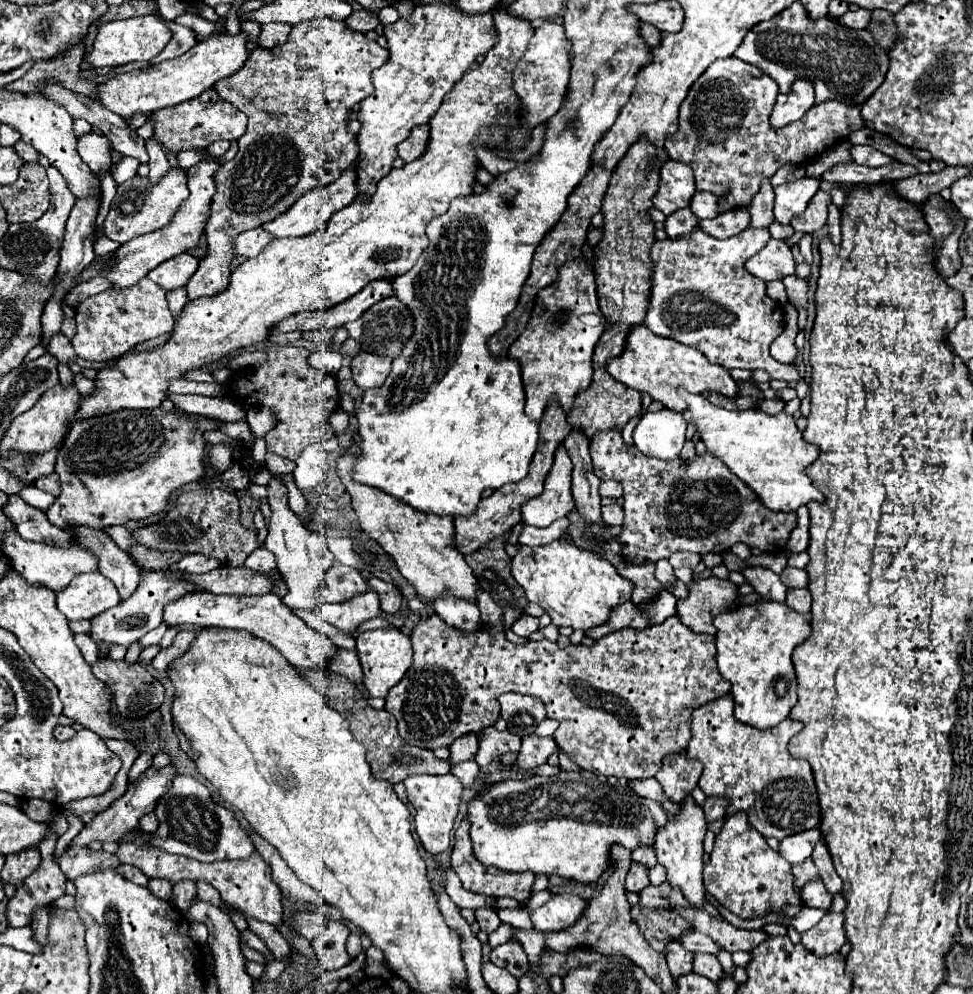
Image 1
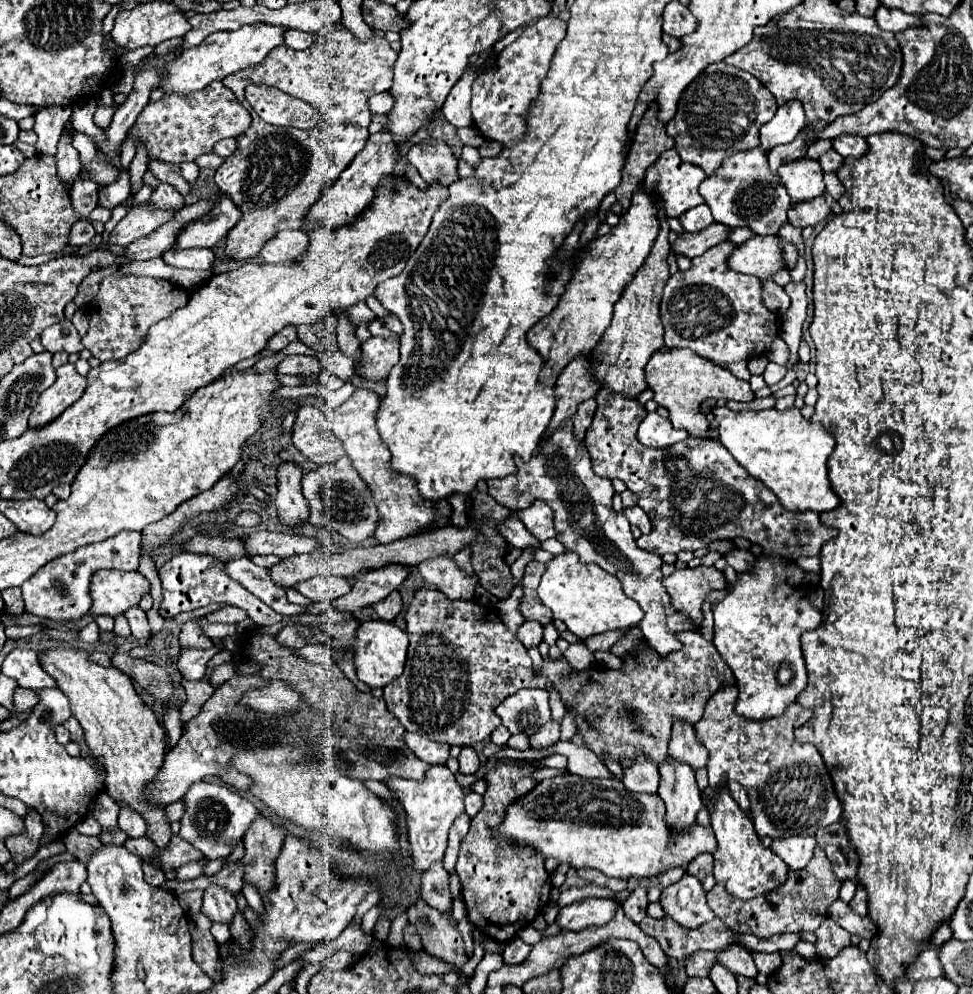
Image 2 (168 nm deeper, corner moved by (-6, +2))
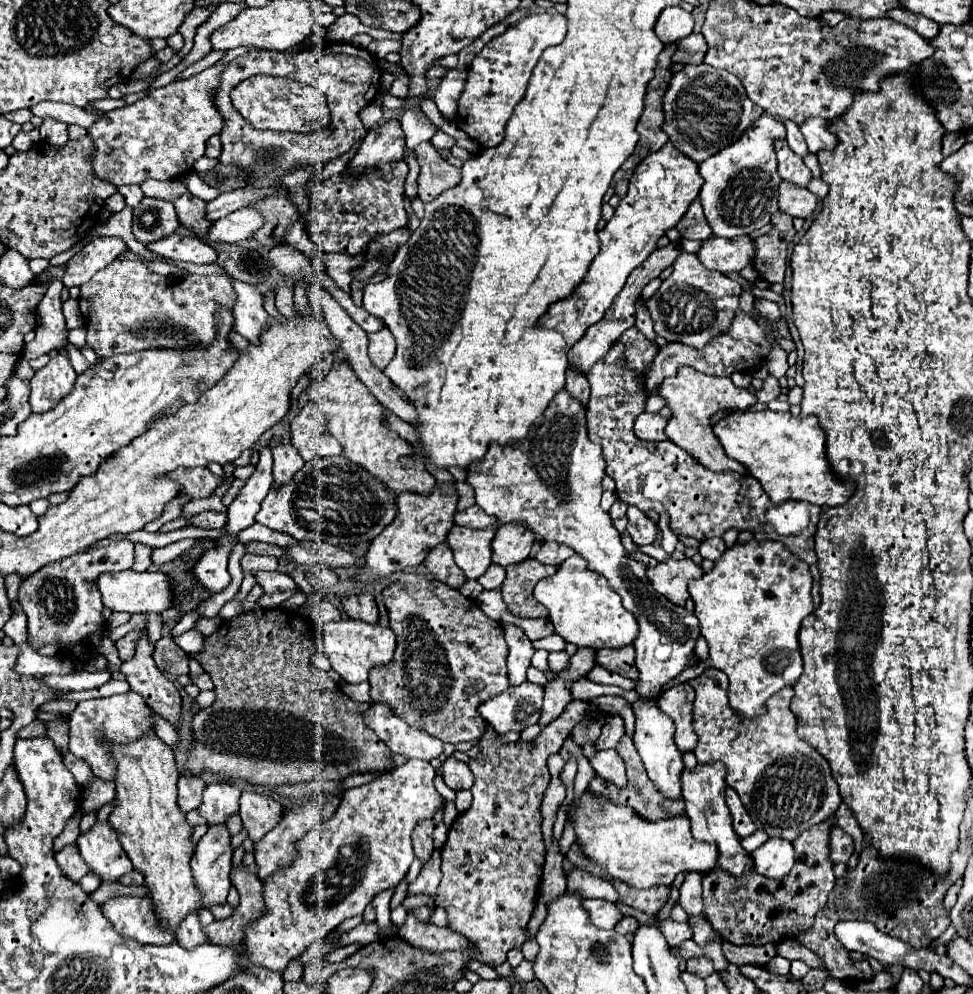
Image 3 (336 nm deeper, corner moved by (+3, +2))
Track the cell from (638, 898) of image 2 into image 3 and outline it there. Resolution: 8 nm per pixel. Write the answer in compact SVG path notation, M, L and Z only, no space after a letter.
M624 917L618 925L616 925L616 933L620 933L620 935L624 935L628 941L632 941L632 937L634 937L634 933L636 933L636 929L638 929L638 921L634 919L634 917Z

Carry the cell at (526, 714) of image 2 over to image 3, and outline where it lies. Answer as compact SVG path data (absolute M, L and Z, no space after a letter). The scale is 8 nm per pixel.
M526 681L522 685L508 687L504 693L482 703L478 711L484 717L484 721L488 721L498 733L520 733L524 727L538 723L542 695L544 689L540 685Z

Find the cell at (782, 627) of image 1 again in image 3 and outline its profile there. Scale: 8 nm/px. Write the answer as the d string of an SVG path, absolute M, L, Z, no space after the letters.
M756 541L734 543L724 551L724 555L714 561L712 571L704 573L700 579L688 583L690 599L694 601L694 615L700 621L702 637L710 647L710 659L704 661L706 667L722 669L728 679L728 699L734 711L756 717L766 711L766 701L786 685L794 685L802 675L802 657L798 645L800 623L806 615L814 611L812 607L812 575L808 563L792 555L780 541Z

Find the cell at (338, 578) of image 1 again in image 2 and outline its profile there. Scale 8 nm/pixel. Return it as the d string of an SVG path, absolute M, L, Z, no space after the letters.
M331 575L331 577L307 579L307 581L299 583L295 589L301 591L301 595L311 599L313 603L317 603L317 601L335 601L337 597L349 593L351 583L347 577L333 577Z

